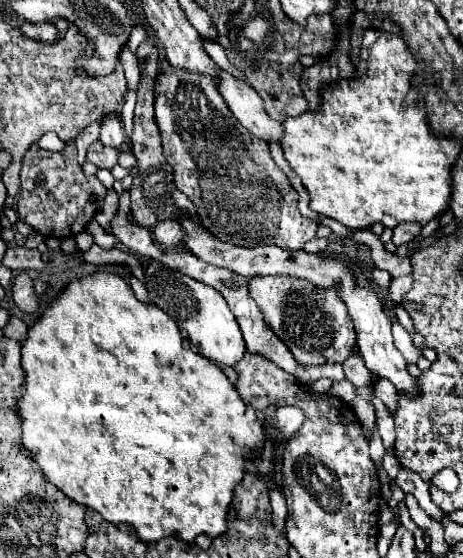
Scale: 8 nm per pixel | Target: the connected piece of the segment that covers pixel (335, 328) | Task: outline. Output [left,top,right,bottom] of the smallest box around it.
[249,276,357,364]

